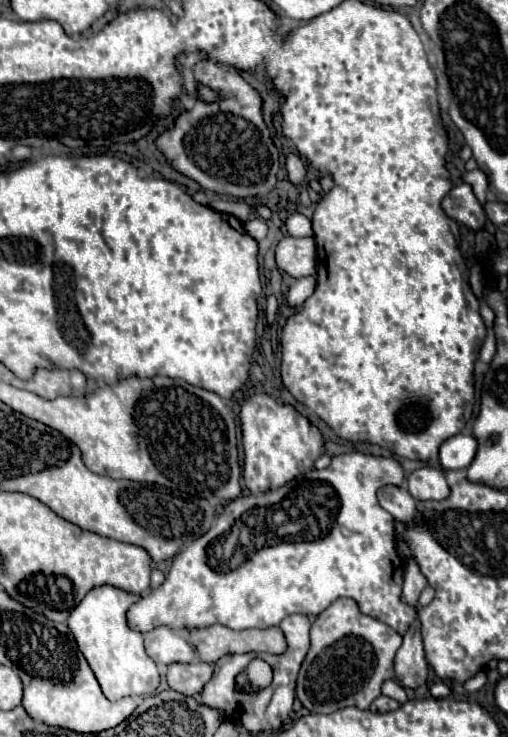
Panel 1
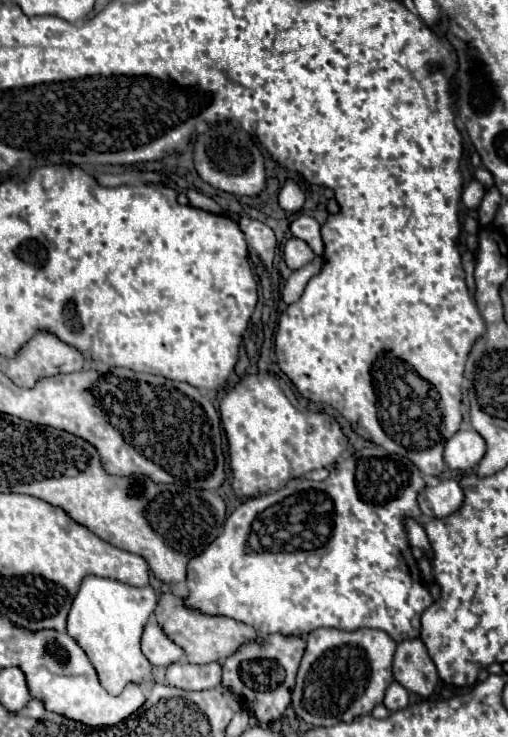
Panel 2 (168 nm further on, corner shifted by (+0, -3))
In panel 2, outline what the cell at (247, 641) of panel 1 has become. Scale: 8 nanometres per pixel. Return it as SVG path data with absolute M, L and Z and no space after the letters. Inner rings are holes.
M165 592L159 596L157 608L155 608L155 620L161 626L161 630L167 634L167 638L173 640L185 652L189 664L217 662L217 660L233 654L233 650L237 650L237 646L245 644L247 640L261 640L259 634L251 626L245 626L245 624L225 618L225 616L203 614L201 610L185 606L185 598L175 596L171 592Z

